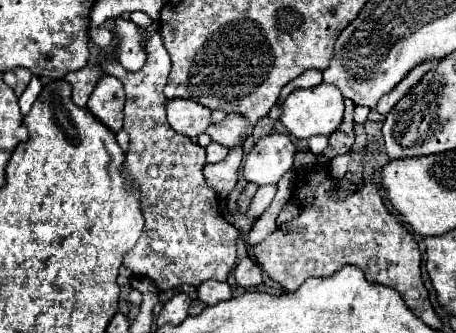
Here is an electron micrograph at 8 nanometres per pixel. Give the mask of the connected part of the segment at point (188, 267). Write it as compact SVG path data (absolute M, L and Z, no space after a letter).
M156 31L150 37L150 57L140 71L126 71L120 63L102 59L100 67L118 77L126 89L126 107L124 107L124 129L130 135L130 147L126 155L126 171L136 181L142 193L142 215L146 219L142 237L136 247L124 257L124 267L128 267L136 277L148 277L156 283L160 291L168 291L178 285L194 285L204 283L208 279L226 281L228 273L236 265L236 239L240 237L238 229L224 221L218 211L218 197L206 185L202 169L206 165L206 149L198 143L176 133L166 121L166 97L162 93L166 85L166 77L170 73L170 55L162 45L162 37Z

